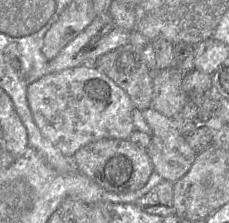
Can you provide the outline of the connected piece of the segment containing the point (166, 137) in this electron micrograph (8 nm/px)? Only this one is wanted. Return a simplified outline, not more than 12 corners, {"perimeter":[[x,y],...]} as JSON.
{"perimeter":[[148,108],[147,153],[155,171],[175,183],[197,153],[173,119]]}

